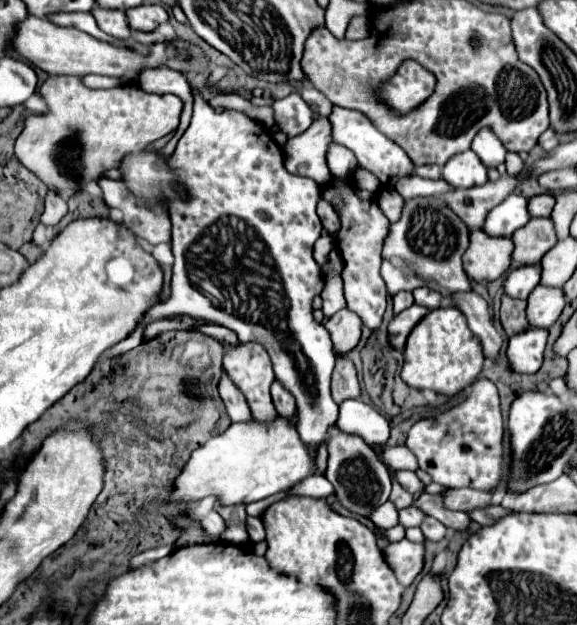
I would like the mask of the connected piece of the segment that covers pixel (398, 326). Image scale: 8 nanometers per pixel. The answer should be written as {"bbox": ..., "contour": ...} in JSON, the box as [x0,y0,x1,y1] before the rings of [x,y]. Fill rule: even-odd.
{"bbox":[388,305,428,351],"contour":[[[412,305],[408,307],[406,311],[402,311],[400,315],[396,315],[390,325],[388,325],[388,339],[390,339],[390,345],[398,351],[404,349],[404,343],[406,343],[406,337],[410,335],[412,327],[428,313],[426,307],[422,305]]]}

